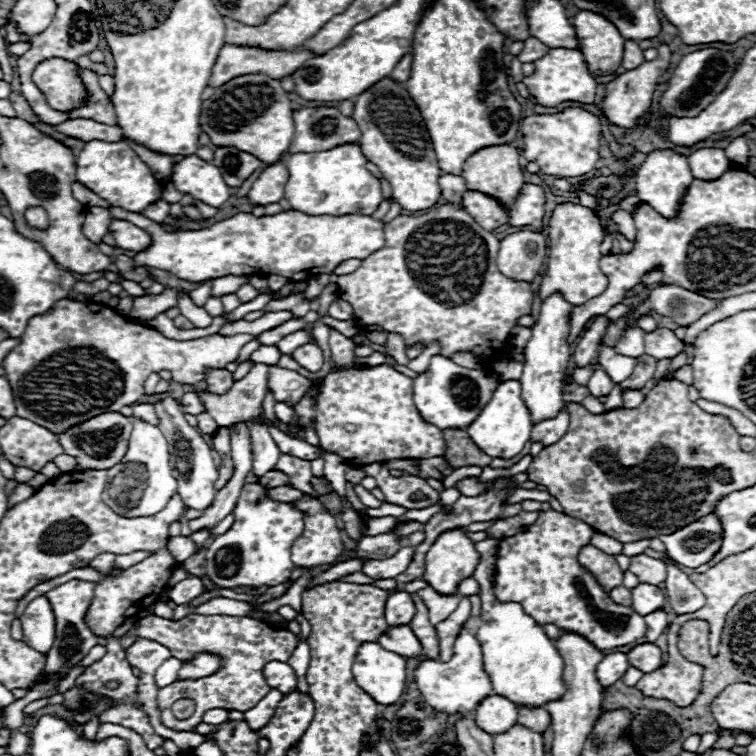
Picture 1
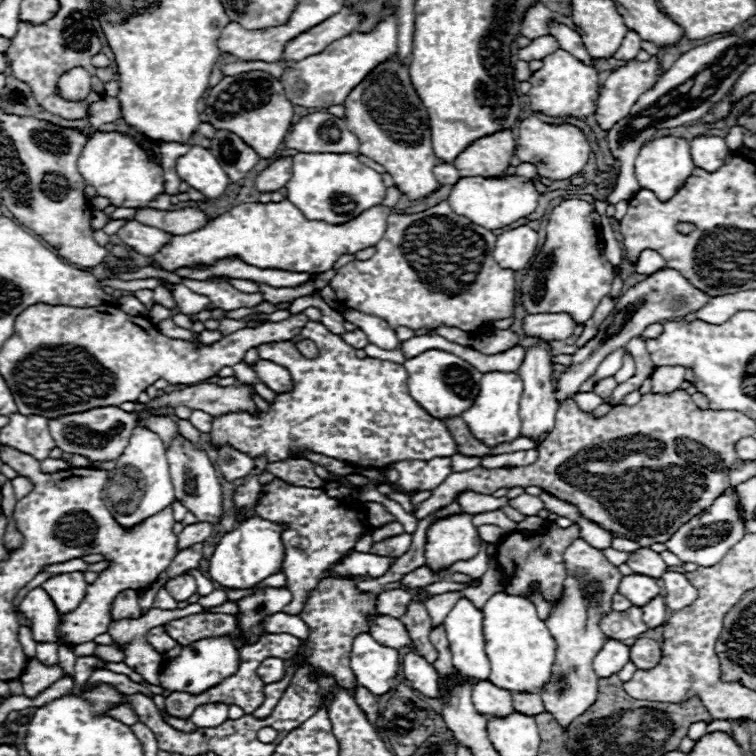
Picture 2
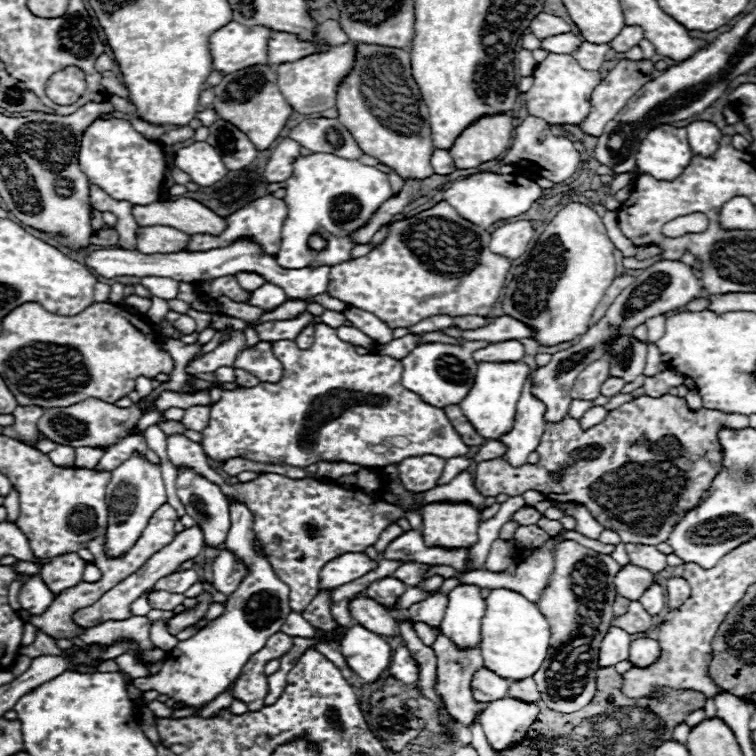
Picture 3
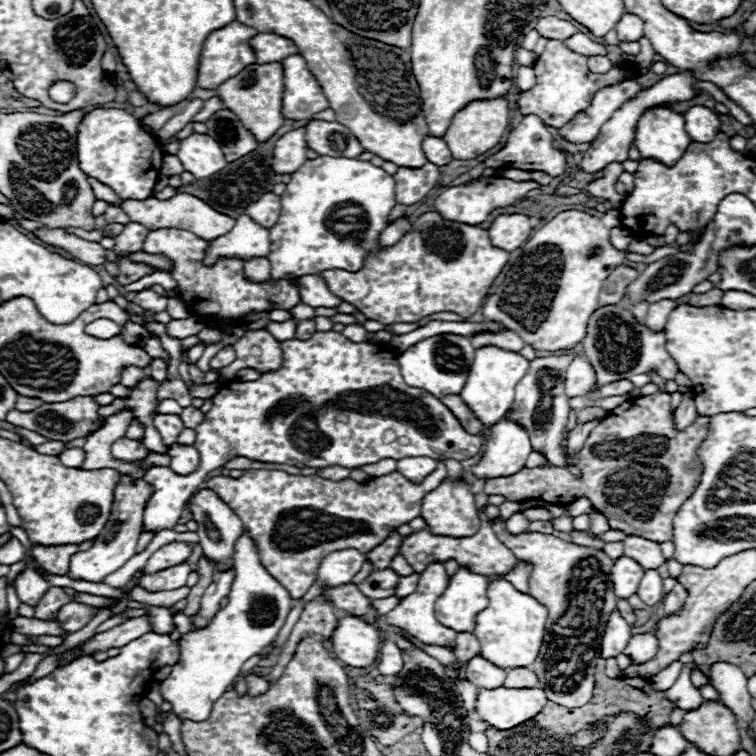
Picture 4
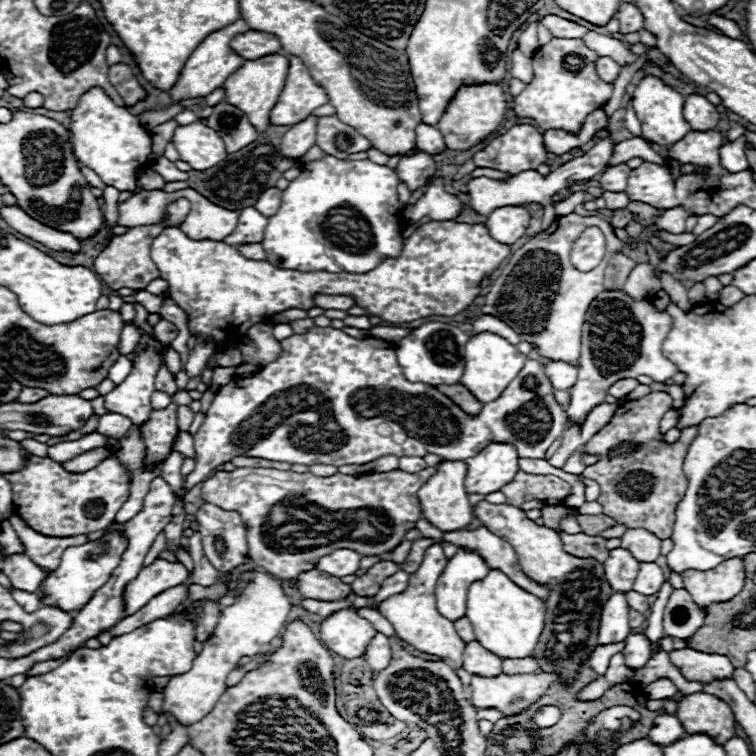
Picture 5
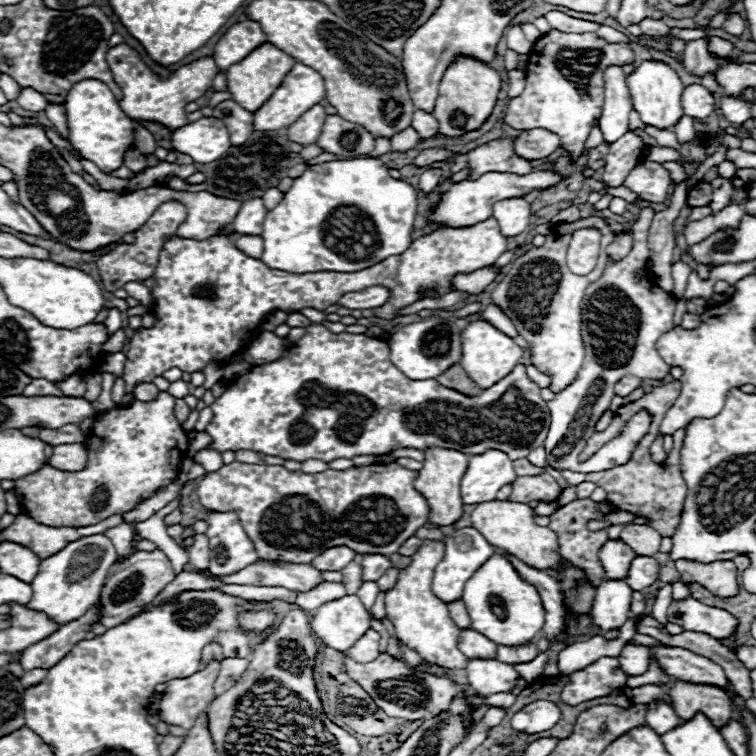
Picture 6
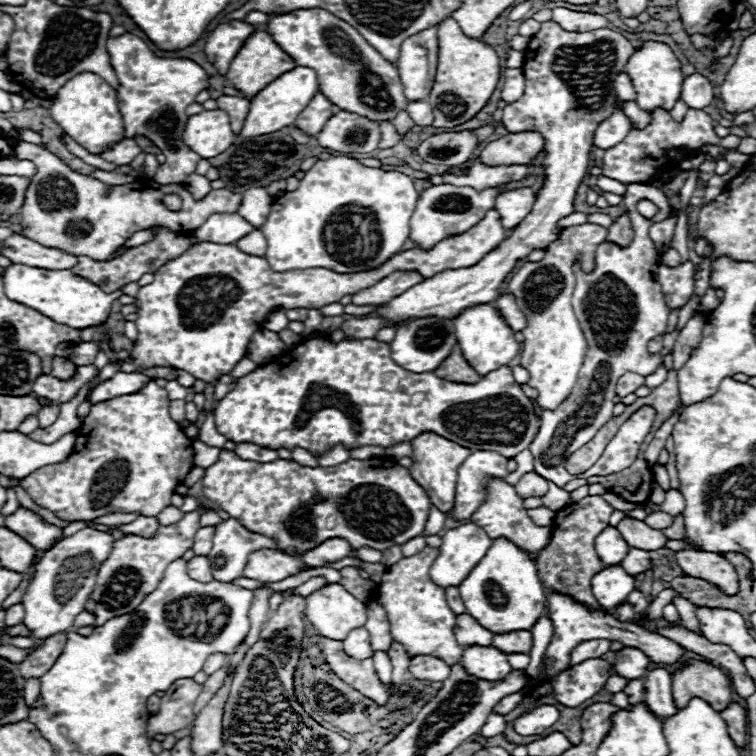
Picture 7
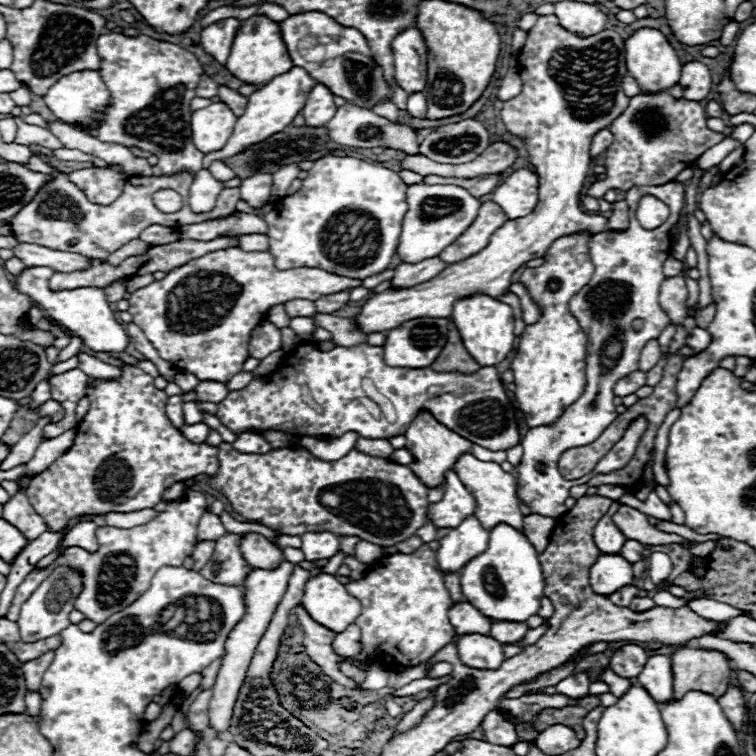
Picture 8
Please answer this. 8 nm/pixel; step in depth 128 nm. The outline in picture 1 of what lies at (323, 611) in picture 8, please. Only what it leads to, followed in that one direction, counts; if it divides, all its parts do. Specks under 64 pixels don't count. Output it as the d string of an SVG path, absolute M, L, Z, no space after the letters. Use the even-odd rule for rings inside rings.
M376 642L362 644L352 664L354 680L378 704L394 704L406 688L406 660Z

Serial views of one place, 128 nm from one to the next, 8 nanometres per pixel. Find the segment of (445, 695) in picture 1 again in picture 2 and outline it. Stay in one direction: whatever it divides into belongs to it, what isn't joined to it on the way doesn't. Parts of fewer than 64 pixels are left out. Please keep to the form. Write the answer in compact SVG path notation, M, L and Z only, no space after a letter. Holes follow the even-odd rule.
M460 598L444 620L444 630L452 648L452 662L456 670L470 678L472 684L488 680L490 664L484 652L482 610L468 598ZM408 652L402 658L402 672L410 686L430 698L440 698L438 692L439 676L432 664L414 653Z

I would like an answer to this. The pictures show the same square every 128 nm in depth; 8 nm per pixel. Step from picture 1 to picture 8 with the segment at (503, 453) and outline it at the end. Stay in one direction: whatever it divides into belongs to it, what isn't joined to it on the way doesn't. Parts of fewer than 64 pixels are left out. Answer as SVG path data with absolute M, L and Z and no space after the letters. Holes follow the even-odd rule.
M472 294L456 300L456 306L452 310L452 322L456 324L468 354L472 354L480 366L492 366L502 362L506 354L514 348L516 336L514 336L512 308L492 296Z

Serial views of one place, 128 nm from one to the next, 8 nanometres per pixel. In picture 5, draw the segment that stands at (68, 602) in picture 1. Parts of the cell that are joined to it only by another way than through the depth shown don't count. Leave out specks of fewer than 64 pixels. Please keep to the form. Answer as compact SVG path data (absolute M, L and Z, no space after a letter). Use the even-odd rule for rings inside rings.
M18 514L10 516L10 524L16 532L16 536L20 538L22 546L24 546L24 554L30 556L38 566L42 568L58 568L60 564L60 556L66 548L70 546L80 546L84 542L88 542L88 534L80 534L80 536L44 536L40 532L34 532Z

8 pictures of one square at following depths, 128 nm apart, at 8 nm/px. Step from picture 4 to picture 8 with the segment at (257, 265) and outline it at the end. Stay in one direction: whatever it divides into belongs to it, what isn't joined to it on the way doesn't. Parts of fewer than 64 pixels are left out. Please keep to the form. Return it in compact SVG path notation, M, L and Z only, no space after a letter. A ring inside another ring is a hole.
M244 234L240 238L240 248L252 250L252 252L264 252L268 250L268 236L266 234Z

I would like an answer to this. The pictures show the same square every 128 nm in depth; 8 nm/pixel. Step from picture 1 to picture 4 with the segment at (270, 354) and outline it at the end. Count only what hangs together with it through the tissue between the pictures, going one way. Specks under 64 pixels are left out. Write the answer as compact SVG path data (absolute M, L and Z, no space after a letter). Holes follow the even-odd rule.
M314 332L308 340L284 340L282 368L255 381L228 382L212 398L212 408L196 426L200 466L186 476L164 474L164 468L146 472L154 494L144 510L144 530L174 528L186 502L206 480L208 472L236 456L290 466L344 466L360 468L384 458L430 456L434 460L468 460L480 452L484 434L468 434L440 398L404 384L398 358L380 356L378 344L352 342L340 332ZM298 368L298 370L294 370ZM292 430L292 432L290 432ZM392 432L396 436L386 438ZM120 438L112 444L112 456L118 460L126 460L126 462L134 462L138 458L146 456L146 448L144 444L140 444L138 440L130 440L130 438ZM392 440L392 442L388 442Z

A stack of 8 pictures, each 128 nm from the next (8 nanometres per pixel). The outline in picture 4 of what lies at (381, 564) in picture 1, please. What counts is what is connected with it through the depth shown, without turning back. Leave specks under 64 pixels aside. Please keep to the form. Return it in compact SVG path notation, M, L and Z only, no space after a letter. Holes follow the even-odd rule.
M343 549L328 554L320 568L318 568L318 580L314 582L314 586L310 588L310 592L302 598L302 600L314 600L316 596L322 594L322 584L348 584L356 572L360 572L362 564L366 562L364 554L360 554L355 549ZM320 590L320 592L318 592Z

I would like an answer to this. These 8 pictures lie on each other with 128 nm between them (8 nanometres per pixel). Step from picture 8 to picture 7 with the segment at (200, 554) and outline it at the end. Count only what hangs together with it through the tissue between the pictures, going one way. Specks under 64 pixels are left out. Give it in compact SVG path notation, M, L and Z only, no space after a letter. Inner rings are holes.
M194 556L194 558L188 562L188 574L190 574L194 580L200 580L200 582L212 580L210 560L204 558L204 556Z

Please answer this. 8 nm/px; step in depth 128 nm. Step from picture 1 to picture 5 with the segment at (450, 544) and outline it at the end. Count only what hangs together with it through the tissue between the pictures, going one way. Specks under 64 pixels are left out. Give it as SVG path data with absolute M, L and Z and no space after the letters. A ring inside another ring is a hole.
M442 460L436 466L436 474L428 478L428 482L420 488L418 498L424 510L424 518L440 528L442 532L454 532L460 530L464 526L470 524L470 520L474 518L474 508L468 502L468 494L464 490L464 478L466 478L466 462L458 462L458 460Z

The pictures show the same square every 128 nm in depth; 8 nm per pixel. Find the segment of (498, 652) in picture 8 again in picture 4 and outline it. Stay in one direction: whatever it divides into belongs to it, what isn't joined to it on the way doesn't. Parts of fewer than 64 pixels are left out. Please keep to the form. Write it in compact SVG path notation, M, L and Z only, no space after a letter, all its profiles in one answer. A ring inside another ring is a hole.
M478 688L476 712L494 728L514 728L536 716L546 696L542 688Z

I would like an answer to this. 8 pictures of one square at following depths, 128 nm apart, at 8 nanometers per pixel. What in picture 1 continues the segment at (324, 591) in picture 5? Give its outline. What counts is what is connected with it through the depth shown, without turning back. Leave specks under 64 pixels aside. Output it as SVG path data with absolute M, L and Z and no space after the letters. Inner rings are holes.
M402 624L402 626L388 626L388 632L384 636L380 636L378 644L382 648L388 648L390 652L398 652L404 658L422 654L418 638L414 636L414 632L406 624Z

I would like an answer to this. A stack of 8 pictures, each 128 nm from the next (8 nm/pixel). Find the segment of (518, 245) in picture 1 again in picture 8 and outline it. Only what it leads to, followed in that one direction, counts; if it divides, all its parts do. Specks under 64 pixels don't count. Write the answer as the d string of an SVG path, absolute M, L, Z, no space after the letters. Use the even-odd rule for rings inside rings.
M518 168L504 178L492 192L492 200L504 210L506 218L520 218L534 210L538 202L538 174L530 168Z

